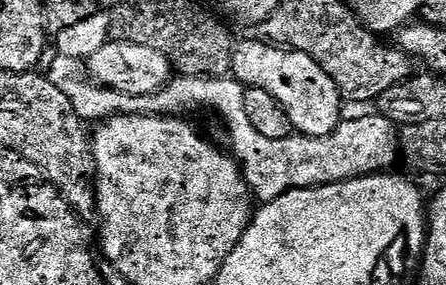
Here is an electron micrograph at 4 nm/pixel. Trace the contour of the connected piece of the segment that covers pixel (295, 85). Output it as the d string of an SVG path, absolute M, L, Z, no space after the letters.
M264 40L256 41L238 41L236 43L233 51L232 77L236 78L242 87L271 92L271 96L275 96L277 103L287 112L287 116L291 120L296 133L318 138L319 136L327 136L331 131L336 129L343 121L343 113L341 114L343 95L337 89L337 82L331 80L328 72L310 54L304 54L298 50L287 50L280 46L274 46Z

